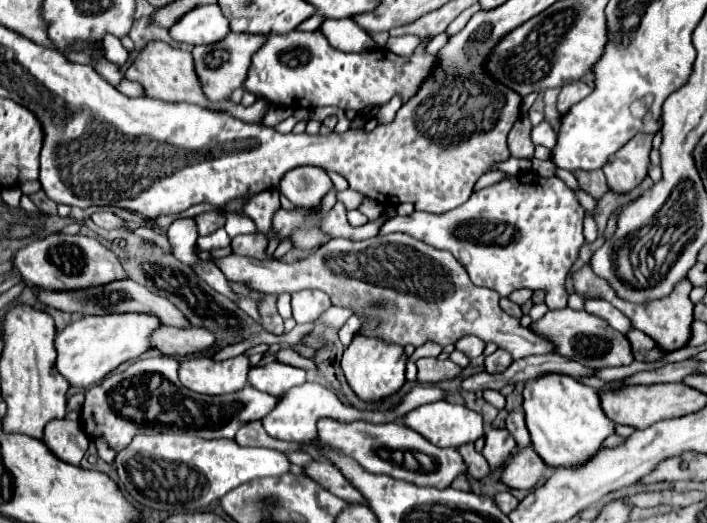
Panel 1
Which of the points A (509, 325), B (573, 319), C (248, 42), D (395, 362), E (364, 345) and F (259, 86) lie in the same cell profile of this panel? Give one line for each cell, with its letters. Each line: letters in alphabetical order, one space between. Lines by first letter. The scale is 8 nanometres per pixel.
A
B
C
D E
F

